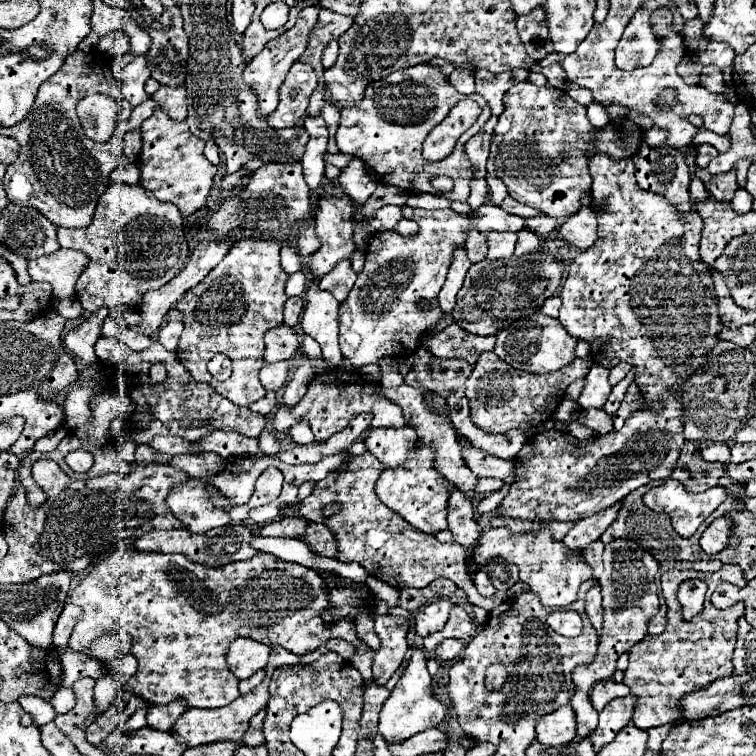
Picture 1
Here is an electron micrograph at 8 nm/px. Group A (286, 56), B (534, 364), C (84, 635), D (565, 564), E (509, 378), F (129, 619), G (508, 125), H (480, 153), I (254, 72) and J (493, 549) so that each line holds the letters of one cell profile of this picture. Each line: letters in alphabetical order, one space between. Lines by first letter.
A I
B
C F
D J
E
G
H

